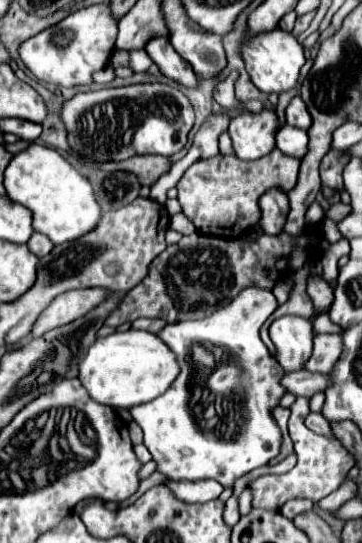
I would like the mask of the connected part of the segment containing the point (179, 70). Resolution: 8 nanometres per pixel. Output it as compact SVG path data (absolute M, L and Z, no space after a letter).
M154 37L148 41L146 45L146 53L150 55L150 59L158 65L158 69L170 77L176 79L180 83L184 83L187 87L197 86L197 75L194 73L190 63L186 63L176 49L172 47L168 37Z

